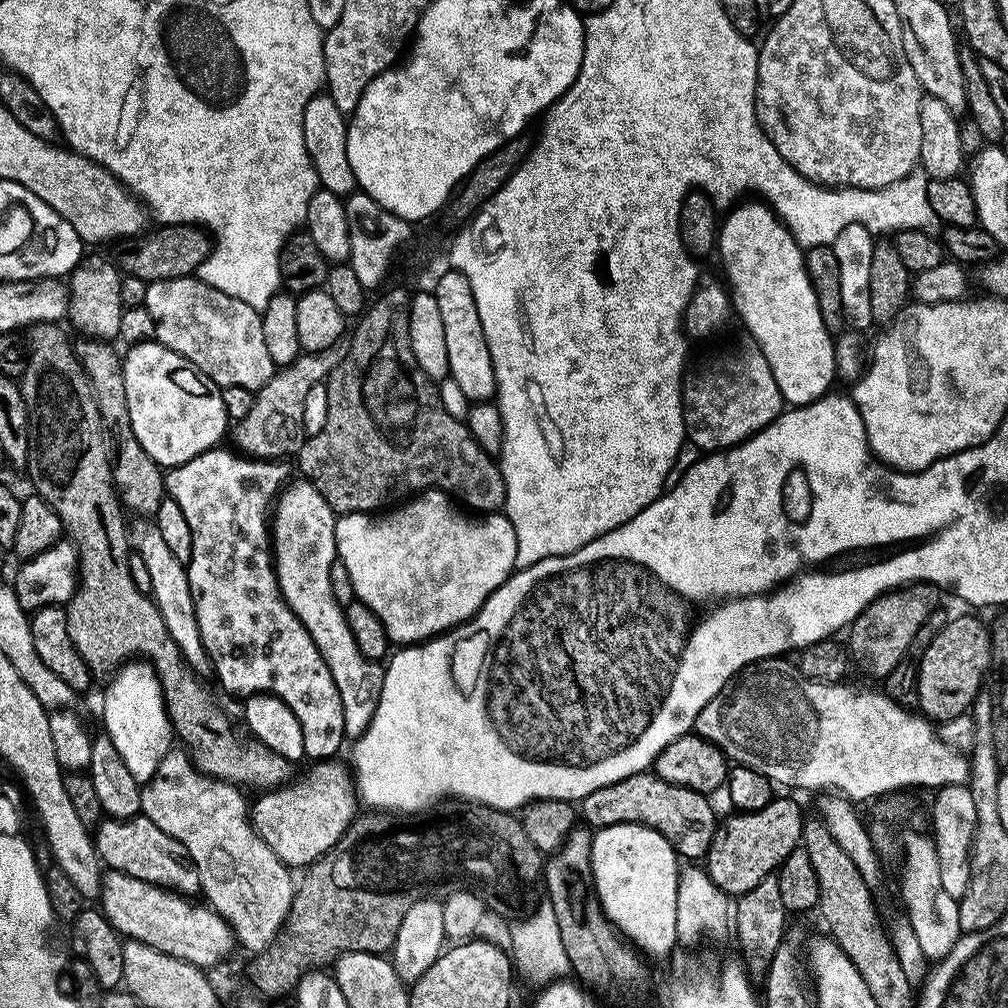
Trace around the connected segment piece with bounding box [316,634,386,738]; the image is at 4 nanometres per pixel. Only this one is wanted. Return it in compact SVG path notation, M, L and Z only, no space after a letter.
M350 634L344 636L316 636L316 645L328 664L330 674L340 691L342 698L342 710L344 711L344 730L349 737L362 737L374 720L375 712L378 710L379 699L382 698L385 665L383 663L366 658L354 642Z

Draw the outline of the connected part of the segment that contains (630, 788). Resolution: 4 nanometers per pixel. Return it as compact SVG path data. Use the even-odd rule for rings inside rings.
M655 774L631 776L614 786L594 790L579 805L578 812L589 829L613 828L623 824L641 824L643 828L653 828L661 832L672 847L685 861L700 862L707 857L708 851L718 831L716 812L712 809L713 801L701 792L686 790L674 786Z

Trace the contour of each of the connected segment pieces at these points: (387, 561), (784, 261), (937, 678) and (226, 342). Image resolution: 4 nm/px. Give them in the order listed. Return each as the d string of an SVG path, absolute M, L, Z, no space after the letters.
M429 490L401 503L399 507L387 514L357 514L355 516L339 517L336 521L336 554L339 563L344 564L350 574L350 582L356 591L356 600L370 606L382 618L382 624L386 626L388 631L389 641L396 646L411 646L421 644L425 640L431 640L434 636L442 636L445 632L451 632L460 624L467 624L480 611L481 606L517 571L518 538L507 515L488 514L483 518L477 518L475 515L457 507L452 497L447 496L445 492Z
M759 203L733 207L733 212L725 220L723 218L718 232L718 256L724 259L724 268L732 283L730 296L735 311L744 319L749 334L756 339L753 340L755 347L760 349L766 362L770 362L774 382L778 382L778 390L782 390L785 405L805 408L808 404L823 400L833 391L832 383L837 383L836 340L826 330L822 310L818 310L818 298L804 261L805 249L792 237L792 231L771 207L767 203Z
M960 616L949 619L948 625L940 631L930 642L928 649L919 657L918 671L920 673L920 687L918 689L919 711L927 719L933 722L947 722L960 718L962 715L969 715L980 696L980 690L985 689L986 681L993 671L992 662L992 633L989 625L983 624L976 616Z
M199 278L159 280L156 284L149 284L146 309L154 320L155 339L159 344L186 358L202 375L210 376L221 390L230 386L242 386L257 393L278 371L266 350L263 315L246 306L246 302L238 302L238 298L230 298L230 294L222 294L222 290L214 290L214 286L203 284Z

